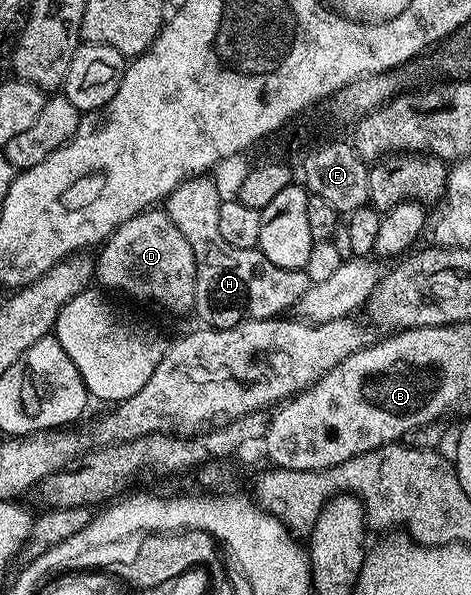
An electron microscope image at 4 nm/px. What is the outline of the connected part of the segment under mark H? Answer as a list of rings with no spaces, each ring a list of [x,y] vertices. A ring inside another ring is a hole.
[[[194,175],[180,182],[165,197],[165,212],[169,220],[175,224],[177,231],[185,235],[189,247],[193,247],[193,259],[197,263],[197,287],[195,288],[194,316],[200,317],[204,326],[213,329],[232,329],[243,321],[268,321],[278,318],[278,313],[294,310],[296,303],[305,295],[312,285],[307,278],[306,269],[286,269],[277,263],[268,262],[262,251],[253,249],[238,249],[225,239],[221,239],[221,230],[217,224],[217,215],[221,204],[219,189],[210,175]]]

